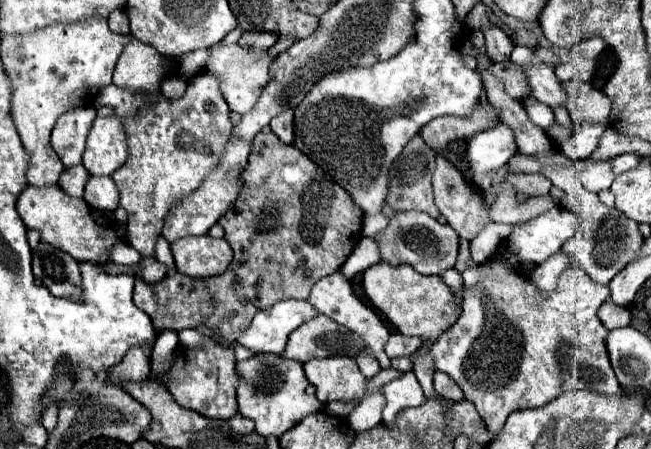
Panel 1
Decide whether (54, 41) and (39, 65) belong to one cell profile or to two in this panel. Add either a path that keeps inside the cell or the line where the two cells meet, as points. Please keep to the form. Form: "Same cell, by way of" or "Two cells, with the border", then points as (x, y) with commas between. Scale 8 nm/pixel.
Same cell, by way of (50, 54)

